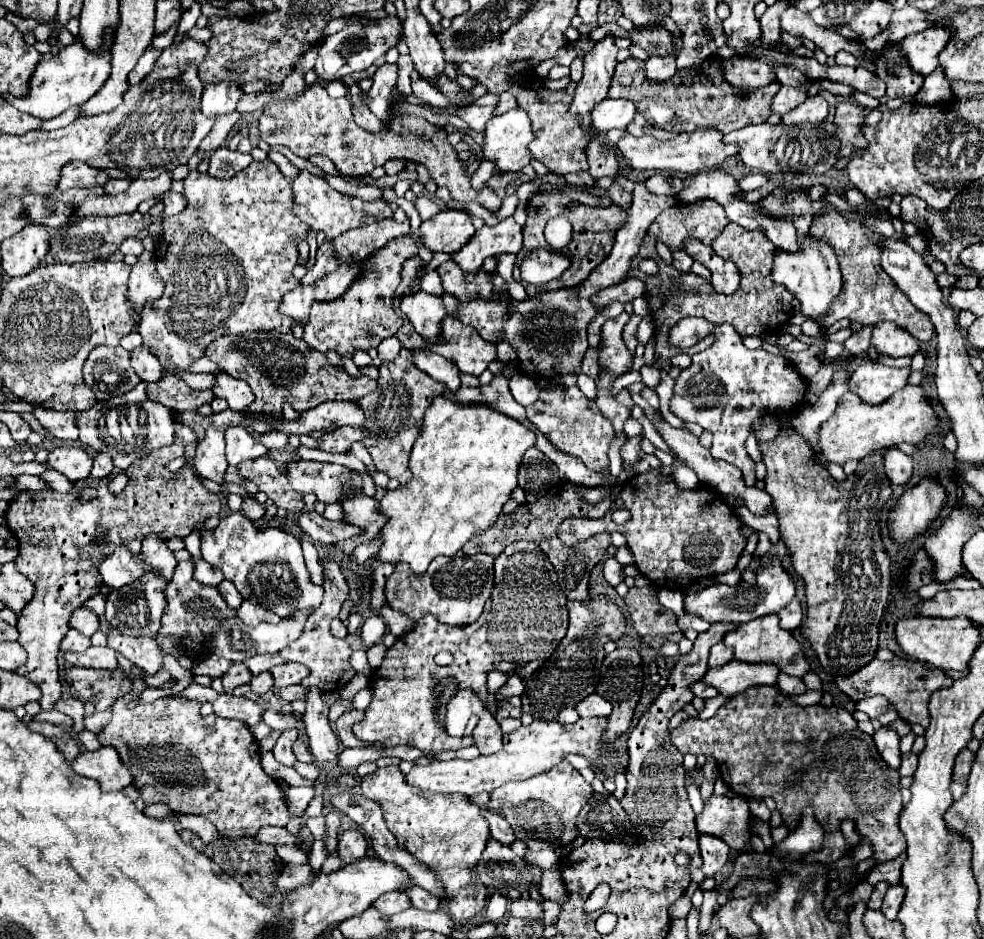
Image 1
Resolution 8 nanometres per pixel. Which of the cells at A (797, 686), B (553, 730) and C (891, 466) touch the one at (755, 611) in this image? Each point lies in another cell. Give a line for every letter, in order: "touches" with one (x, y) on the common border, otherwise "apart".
A: apart
B: apart
C: apart

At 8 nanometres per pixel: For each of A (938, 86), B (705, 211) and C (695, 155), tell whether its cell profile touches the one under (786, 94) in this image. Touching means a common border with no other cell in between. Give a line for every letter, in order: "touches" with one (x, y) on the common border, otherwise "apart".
A: apart
B: apart
C: apart

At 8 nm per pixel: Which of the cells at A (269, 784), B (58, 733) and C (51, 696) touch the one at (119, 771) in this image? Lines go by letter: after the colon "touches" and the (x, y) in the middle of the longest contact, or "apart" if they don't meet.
A: touches (121, 760)
B: touches (76, 756)
C: apart

